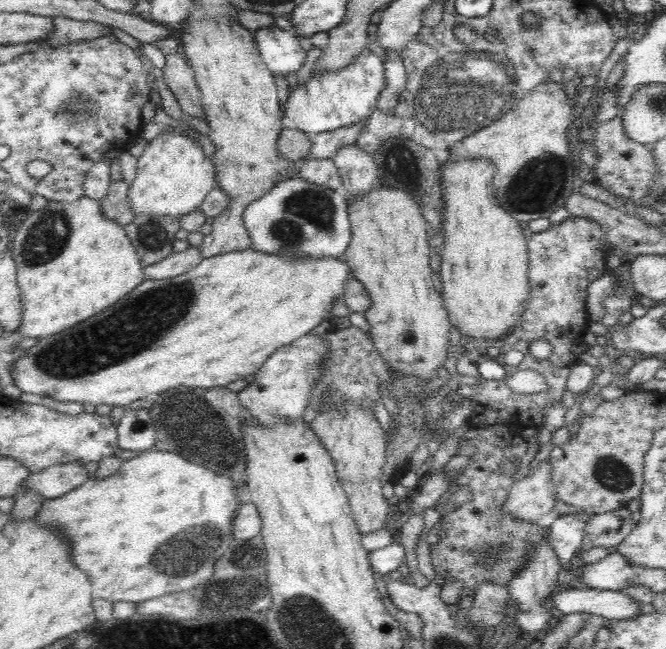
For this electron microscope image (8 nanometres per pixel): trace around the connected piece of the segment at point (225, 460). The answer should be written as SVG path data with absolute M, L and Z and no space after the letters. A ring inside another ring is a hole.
M184 386L170 388L153 398L149 413L156 427L155 451L174 452L189 462L202 465L234 483L240 483L240 487L245 489L243 476L247 461L242 424L252 424L254 418L240 404L237 392L232 392L227 387ZM196 412L200 412L200 416Z

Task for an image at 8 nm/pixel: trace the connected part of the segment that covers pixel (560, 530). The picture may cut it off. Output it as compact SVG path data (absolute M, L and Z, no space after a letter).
M563 515L556 517L550 527L549 541L556 555L560 566L570 562L580 550L585 534L586 522L578 520L574 515Z

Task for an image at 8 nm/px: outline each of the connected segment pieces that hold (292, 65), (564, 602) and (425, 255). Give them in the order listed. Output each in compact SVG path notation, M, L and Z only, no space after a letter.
M275 24L254 32L255 42L264 63L274 75L296 73L302 68L307 51L291 32L280 30Z
M566 589L556 592L550 598L550 605L559 615L587 612L611 620L624 620L640 612L642 604L620 591Z
M376 183L368 194L360 196L358 200L348 201L348 214L352 236L342 260L346 261L353 277L366 287L370 297L370 308L364 314L370 327L369 338L394 376L418 376L421 382L428 382L446 364L450 322L441 295L432 281L430 237L420 205L403 187L394 190Z

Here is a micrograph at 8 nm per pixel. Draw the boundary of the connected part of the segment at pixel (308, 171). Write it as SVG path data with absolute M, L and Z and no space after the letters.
M310 158L301 164L298 177L312 184L341 191L343 182L332 158Z

